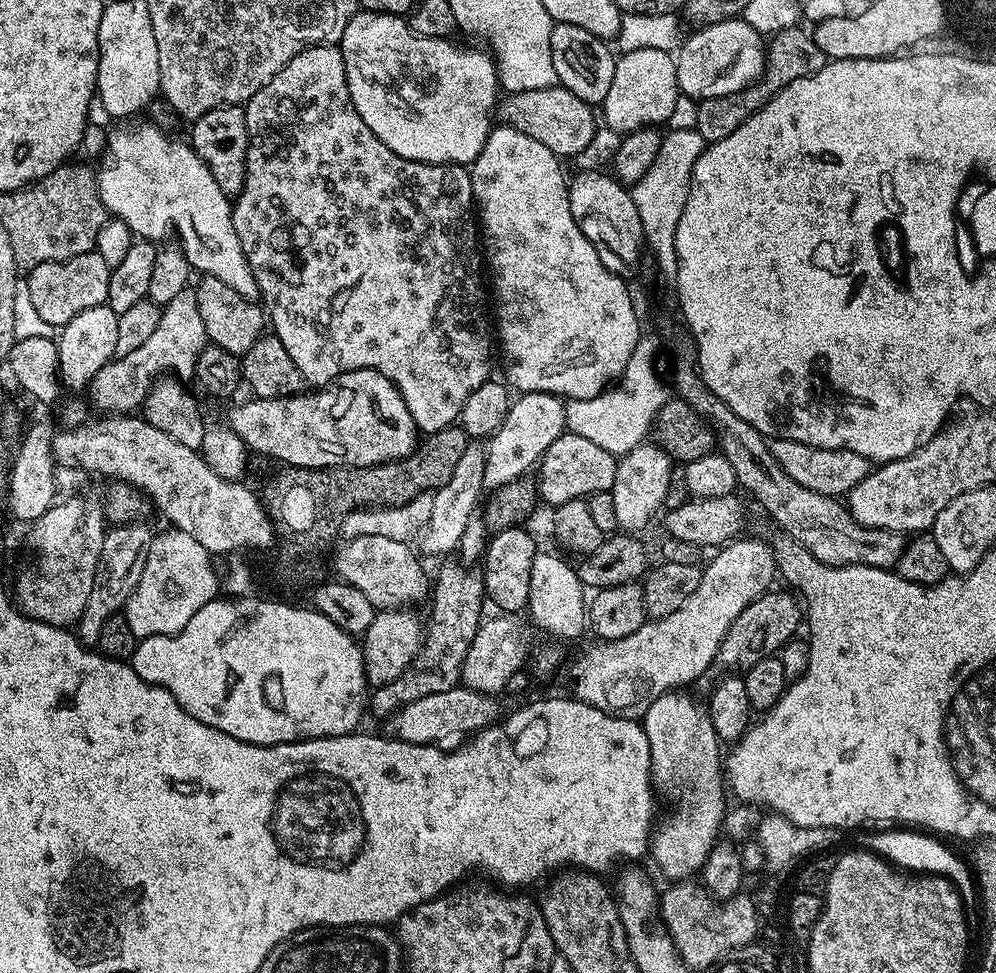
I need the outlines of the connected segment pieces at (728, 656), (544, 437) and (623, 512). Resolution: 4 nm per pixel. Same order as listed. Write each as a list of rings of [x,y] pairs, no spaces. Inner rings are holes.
[[[769,590],[758,598],[754,598],[754,602],[750,602],[750,606],[746,606],[746,610],[742,610],[742,614],[734,618],[730,630],[726,630],[726,638],[722,638],[720,643],[720,649],[715,658],[717,665],[721,664],[722,667],[728,668],[724,670],[747,670],[750,666],[754,666],[754,662],[762,662],[762,658],[777,655],[781,651],[779,648],[799,628],[801,631],[801,601],[791,591],[788,591],[789,593],[776,591]]]
[[[548,392],[521,393],[508,408],[502,426],[489,439],[485,449],[486,464],[483,486],[495,490],[525,477],[539,463],[550,443],[561,436],[565,429],[565,401]]]
[[[654,442],[639,444],[617,459],[614,486],[611,490],[617,529],[628,534],[640,534],[651,522],[652,515],[665,507],[664,499],[667,498],[668,487],[672,484],[672,467],[672,457]]]

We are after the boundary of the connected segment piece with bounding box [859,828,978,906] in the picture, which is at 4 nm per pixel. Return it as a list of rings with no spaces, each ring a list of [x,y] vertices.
[[[880,828],[868,831],[872,832],[866,833],[860,840],[861,849],[882,857],[893,867],[910,874],[946,877],[959,890],[961,900],[965,905],[970,906],[974,898],[977,899],[978,888],[969,865],[965,859],[963,862],[960,857],[956,856],[945,845],[947,843],[939,837],[912,828]]]

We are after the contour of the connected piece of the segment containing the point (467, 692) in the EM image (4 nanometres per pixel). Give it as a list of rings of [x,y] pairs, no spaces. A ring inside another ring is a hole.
[[[463,686],[446,690],[445,693],[429,694],[424,697],[424,712],[404,712],[400,708],[388,717],[387,735],[391,739],[411,744],[430,744],[445,750],[459,748],[501,719],[502,712],[496,709],[492,700],[495,699],[491,695]]]

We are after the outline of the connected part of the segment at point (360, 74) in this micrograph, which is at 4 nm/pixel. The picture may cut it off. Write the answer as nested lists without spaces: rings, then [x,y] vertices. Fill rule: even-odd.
[[[357,10],[350,22],[346,22],[338,47],[342,62],[346,62],[350,98],[362,122],[366,122],[381,142],[402,158],[423,164],[471,165],[494,127],[494,109],[498,104],[496,61],[491,51],[483,47],[463,48],[454,41],[452,38],[419,36],[403,15],[391,12]]]

